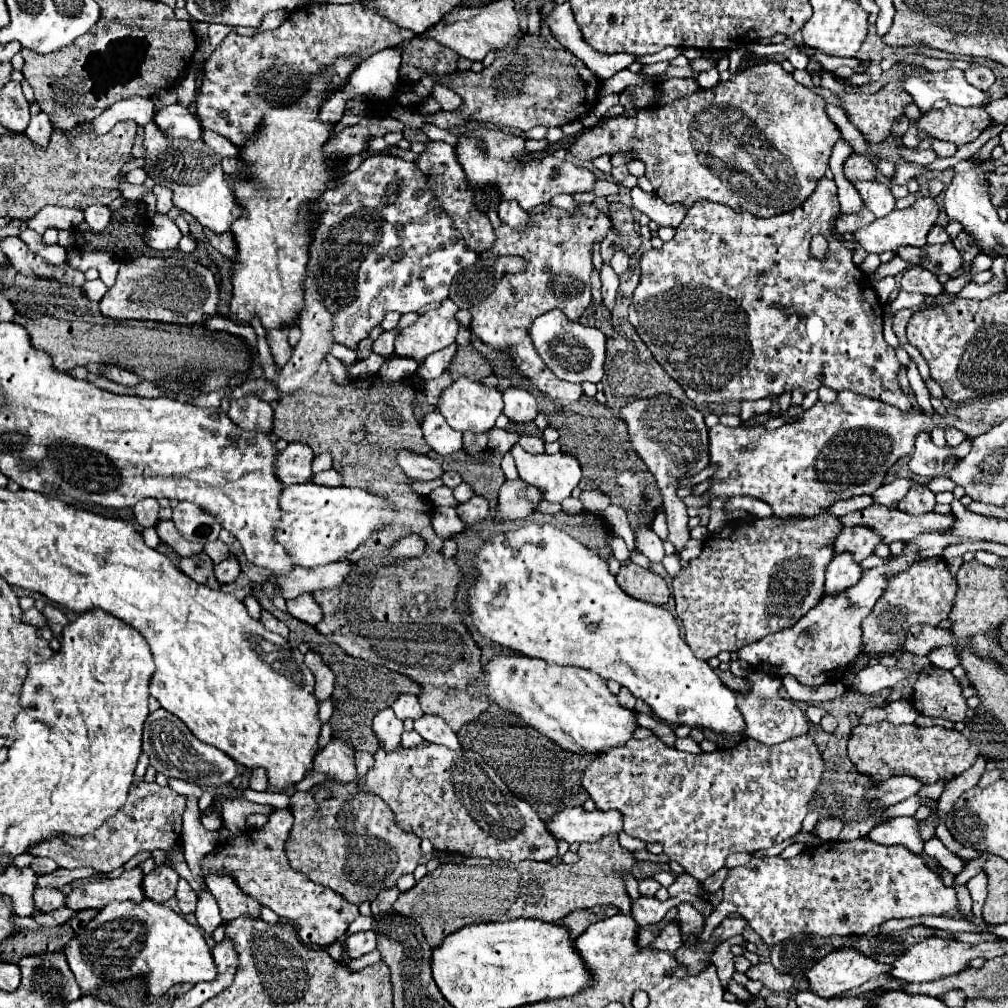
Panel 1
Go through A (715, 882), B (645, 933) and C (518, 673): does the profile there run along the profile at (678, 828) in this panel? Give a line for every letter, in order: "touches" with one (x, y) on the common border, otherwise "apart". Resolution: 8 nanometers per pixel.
A: touches (712, 875)
B: apart
C: touches (614, 747)

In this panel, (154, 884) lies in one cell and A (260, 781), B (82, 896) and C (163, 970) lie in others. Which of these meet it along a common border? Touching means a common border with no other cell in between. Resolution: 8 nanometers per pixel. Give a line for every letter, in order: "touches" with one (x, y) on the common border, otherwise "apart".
A: apart
B: touches (142, 887)
C: touches (154, 901)

